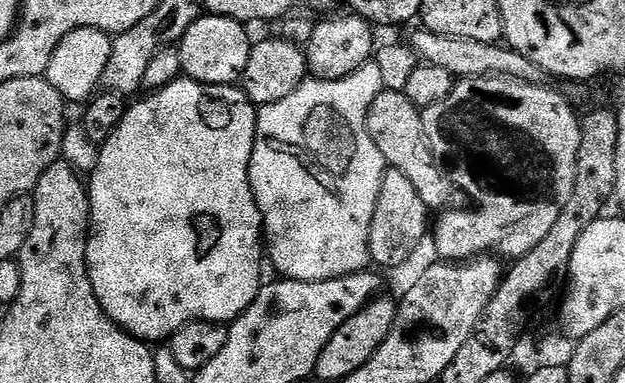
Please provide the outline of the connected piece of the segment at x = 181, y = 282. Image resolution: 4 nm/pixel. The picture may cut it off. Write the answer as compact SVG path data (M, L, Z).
M182 77L163 89L146 94L146 99L138 98L137 104L125 112L117 132L106 143L100 144L97 167L88 180L89 193L89 240L87 241L87 269L91 285L99 305L111 321L115 321L129 335L150 345L160 344L172 337L185 323L224 323L233 322L245 312L261 292L261 259L263 263L263 228L261 211L251 189L249 166L251 153L257 140L258 108L249 102L240 86L211 85L196 83L194 79Z

